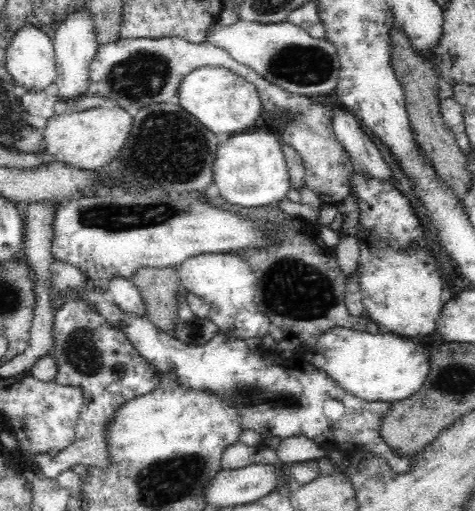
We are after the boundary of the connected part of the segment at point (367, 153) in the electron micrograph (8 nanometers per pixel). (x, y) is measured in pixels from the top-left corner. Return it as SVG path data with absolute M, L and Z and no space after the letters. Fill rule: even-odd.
M346 109L335 110L333 130L338 143L348 153L354 171L392 182L392 171L388 163L382 158L376 144L364 133L361 122Z

